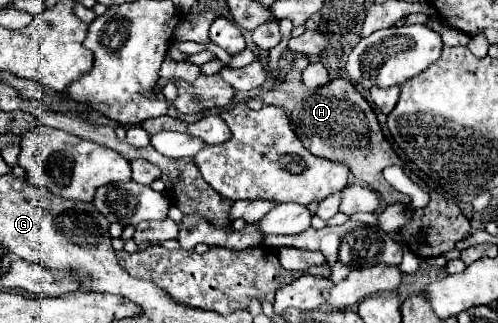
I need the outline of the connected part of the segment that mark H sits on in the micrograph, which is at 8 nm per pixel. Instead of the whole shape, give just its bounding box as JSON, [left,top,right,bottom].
[269,55,409,205]

